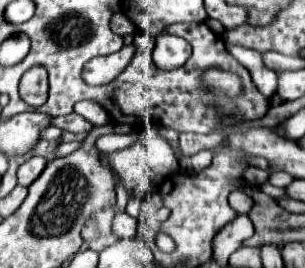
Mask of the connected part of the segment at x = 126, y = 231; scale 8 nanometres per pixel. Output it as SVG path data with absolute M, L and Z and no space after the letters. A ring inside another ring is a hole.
M117 213L113 217L113 233L119 237L119 239L131 239L137 235L137 219L129 217L127 213Z

